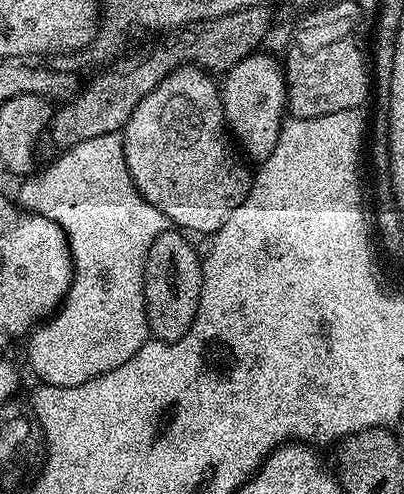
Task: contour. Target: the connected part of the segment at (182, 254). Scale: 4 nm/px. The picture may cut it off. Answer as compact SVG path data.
M167 229L148 249L144 269L146 325L149 334L165 343L183 339L193 325L202 292L202 259L194 252L187 236L178 229Z

